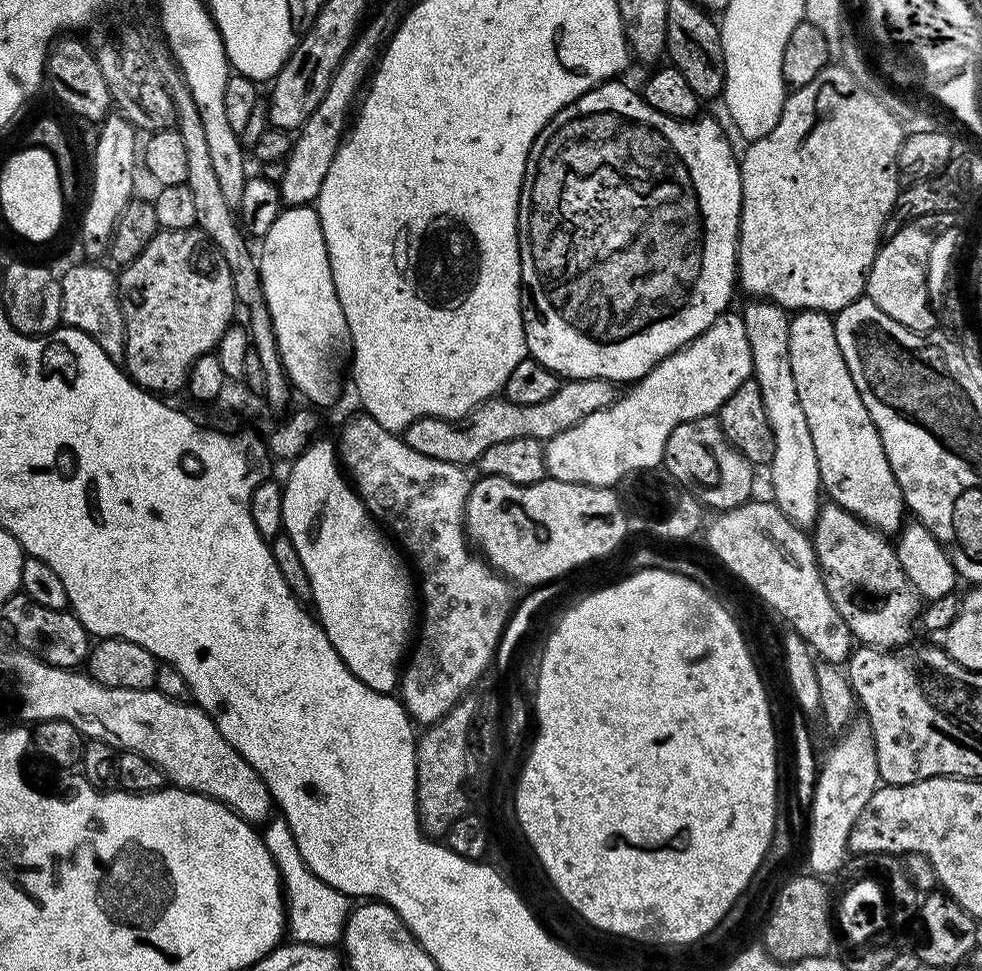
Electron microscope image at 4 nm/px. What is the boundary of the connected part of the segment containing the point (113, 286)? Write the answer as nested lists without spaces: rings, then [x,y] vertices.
[[[84,262],[88,264],[71,263],[66,274],[60,277],[60,285],[62,286],[62,314],[61,321],[71,328],[76,328],[88,334],[100,344],[100,348],[108,354],[114,361],[121,361],[124,357],[125,346],[125,320],[121,312],[121,306],[118,293],[118,280],[114,272],[102,266],[96,266],[94,262]]]

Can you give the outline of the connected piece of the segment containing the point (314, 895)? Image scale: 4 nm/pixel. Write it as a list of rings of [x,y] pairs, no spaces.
[[[269,819],[263,825],[262,835],[266,850],[270,850],[270,858],[274,858],[276,869],[280,871],[286,905],[287,935],[298,943],[312,943],[322,947],[339,945],[343,941],[344,927],[348,921],[349,896],[322,882],[322,878],[318,878],[318,874],[314,874],[314,870],[306,866],[306,858],[302,858],[298,842],[294,842],[294,834],[284,819]]]

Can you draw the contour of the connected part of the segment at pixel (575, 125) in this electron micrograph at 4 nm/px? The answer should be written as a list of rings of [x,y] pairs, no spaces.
[[[613,78],[604,81],[597,88],[590,89],[586,94],[582,94],[574,102],[570,102],[570,106],[566,106],[558,114],[554,114],[554,118],[550,118],[550,122],[542,130],[542,134],[538,134],[538,138],[534,138],[534,146],[528,155],[526,162],[526,174],[522,182],[522,190],[520,191],[520,205],[518,206],[518,242],[520,243],[520,282],[523,285],[520,293],[520,309],[522,310],[522,322],[524,323],[524,337],[526,338],[526,346],[528,347],[527,355],[538,361],[542,366],[546,366],[546,370],[556,373],[557,376],[564,380],[581,380],[582,378],[602,378],[603,380],[611,380],[617,386],[628,386],[633,382],[640,380],[646,374],[650,374],[650,370],[654,370],[654,366],[658,366],[658,362],[662,362],[670,354],[674,354],[679,348],[685,348],[686,345],[692,343],[696,337],[705,332],[715,320],[721,319],[724,313],[729,311],[732,300],[732,291],[735,293],[738,288],[738,277],[736,275],[736,243],[740,237],[740,211],[742,210],[742,178],[740,177],[740,161],[738,152],[732,149],[730,141],[724,137],[724,128],[716,120],[701,115],[699,118],[677,118],[675,116],[667,116],[658,110],[654,110],[654,106],[650,106],[645,102],[643,95],[639,91],[636,92],[632,88],[627,88],[624,84],[619,84],[619,79]]]

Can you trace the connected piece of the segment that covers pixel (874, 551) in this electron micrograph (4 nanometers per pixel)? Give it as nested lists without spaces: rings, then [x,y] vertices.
[[[831,502],[825,503],[820,513],[816,515],[810,539],[826,590],[838,614],[842,614],[846,626],[850,626],[853,637],[866,648],[895,650],[911,645],[913,643],[912,623],[917,623],[922,599],[904,576],[903,568],[896,557],[895,547],[891,543],[888,545],[889,539],[869,524],[865,524],[863,520],[859,520],[854,514],[842,510],[842,506]]]

